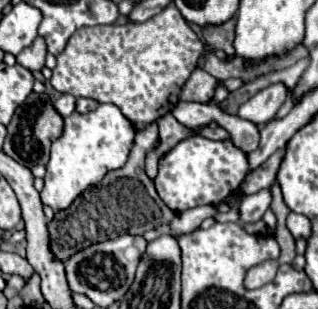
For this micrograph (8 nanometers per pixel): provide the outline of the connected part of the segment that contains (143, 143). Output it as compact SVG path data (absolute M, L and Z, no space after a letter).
M156 124L136 134L128 162L122 168L108 172L98 184L98 190L94 190L94 186L88 188L84 194L80 194L80 198L76 198L76 202L68 210L56 212L54 228L50 230L52 252L56 254L56 258L64 262L78 250L88 248L90 244L104 242L108 238L118 238L122 234L144 234L146 230L172 222L176 214L168 206L164 206L164 202L156 194L152 180L144 172L146 152L148 148L154 146L156 138L158 138Z

